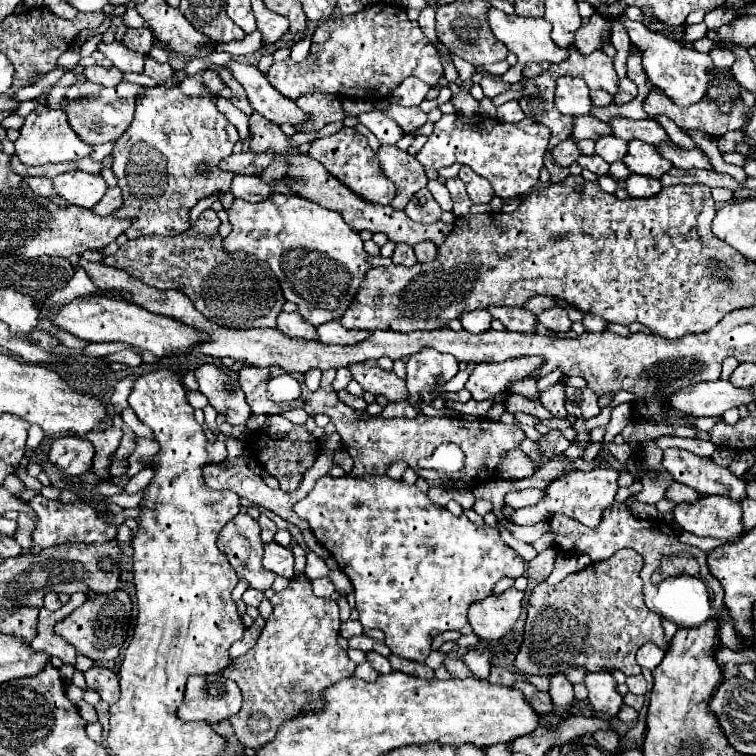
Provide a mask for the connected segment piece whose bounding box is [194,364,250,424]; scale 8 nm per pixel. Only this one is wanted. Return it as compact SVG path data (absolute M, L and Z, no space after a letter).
M202 364L194 374L200 384L200 392L218 412L226 412L230 424L246 424L250 406L238 386L238 372L216 364Z

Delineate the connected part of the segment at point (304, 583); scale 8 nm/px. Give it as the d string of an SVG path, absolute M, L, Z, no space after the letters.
M304 574L294 576L290 586L284 592L276 592L270 602L274 604L272 616L266 620L254 648L224 668L224 676L232 678L244 696L242 708L230 718L230 724L242 746L248 748L268 744L276 736L278 726L294 718L306 704L318 708L320 692L326 686L352 676L356 668L346 650L336 642L342 624L338 604L314 596L310 580Z

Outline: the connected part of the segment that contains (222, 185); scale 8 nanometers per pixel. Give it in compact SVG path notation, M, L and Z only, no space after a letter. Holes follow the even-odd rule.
M146 56L144 74L154 78L158 84L152 88L144 88L144 94L136 102L136 114L130 128L116 140L114 146L114 164L112 170L118 176L118 186L124 194L124 206L114 212L116 218L132 218L132 226L126 230L128 238L138 238L144 234L160 234L160 236L176 236L190 228L188 212L200 200L220 190L230 190L230 182L234 174L218 170L218 162L232 154L234 144L238 142L238 130L228 122L224 114L216 110L212 96L186 96L180 86L166 86L168 78L174 78L170 64L160 64L154 58ZM206 166L206 172L198 168Z

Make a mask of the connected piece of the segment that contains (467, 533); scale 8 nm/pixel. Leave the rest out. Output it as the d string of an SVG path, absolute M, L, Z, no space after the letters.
M350 474L346 476L340 476L340 478L332 478L332 476L322 476L318 478L318 482L314 484L314 488L310 490L310 494L306 498L302 498L296 506L294 506L294 512L304 518L308 524L310 524L310 530L314 532L314 536L318 538L318 542L322 546L326 546L330 550L330 554L336 558L340 570L344 570L354 586L354 594L356 594L356 608L360 612L360 624L370 630L370 628L378 628L386 634L386 646L392 650L392 654L396 656L402 656L402 658L408 658L408 660L416 660L416 662L424 662L428 658L428 654L432 652L432 636L430 632L432 630L438 630L438 632L444 632L444 630L460 630L468 618L468 606L476 600L482 600L486 596L492 594L494 590L494 584L502 578L502 576L512 576L512 578L518 578L524 574L526 566L524 566L524 560L500 538L500 532L498 528L492 528L492 526L476 526L472 524L466 516L452 516L446 508L440 508L436 504L432 504L426 494L418 492L416 486L408 486L404 484L402 480L392 480L388 478L386 474L384 476L360 476L360 478L352 478Z

